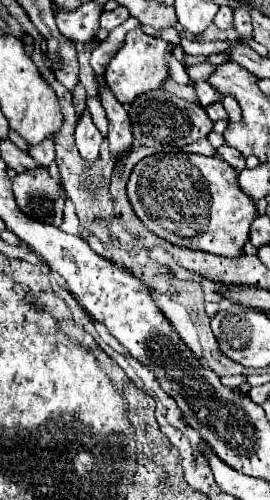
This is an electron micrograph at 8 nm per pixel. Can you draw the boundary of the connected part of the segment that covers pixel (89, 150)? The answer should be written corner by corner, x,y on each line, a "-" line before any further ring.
84,111
84,115
78,119
76,125
76,147
80,151
80,155
88,161
98,159
100,155
100,145
102,145
104,137
102,133
96,129
96,125
92,123
92,117
88,111

